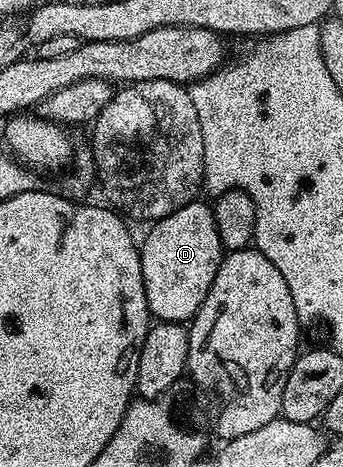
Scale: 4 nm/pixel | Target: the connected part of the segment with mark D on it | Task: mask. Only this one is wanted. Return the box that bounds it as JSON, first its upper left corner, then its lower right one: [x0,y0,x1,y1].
[139,200,226,323]

